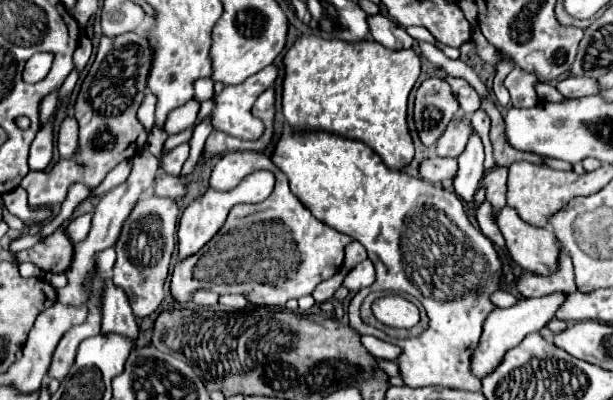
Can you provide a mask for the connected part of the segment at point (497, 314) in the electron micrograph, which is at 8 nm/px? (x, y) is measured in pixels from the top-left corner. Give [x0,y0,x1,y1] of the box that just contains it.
[471,292,567,380]

